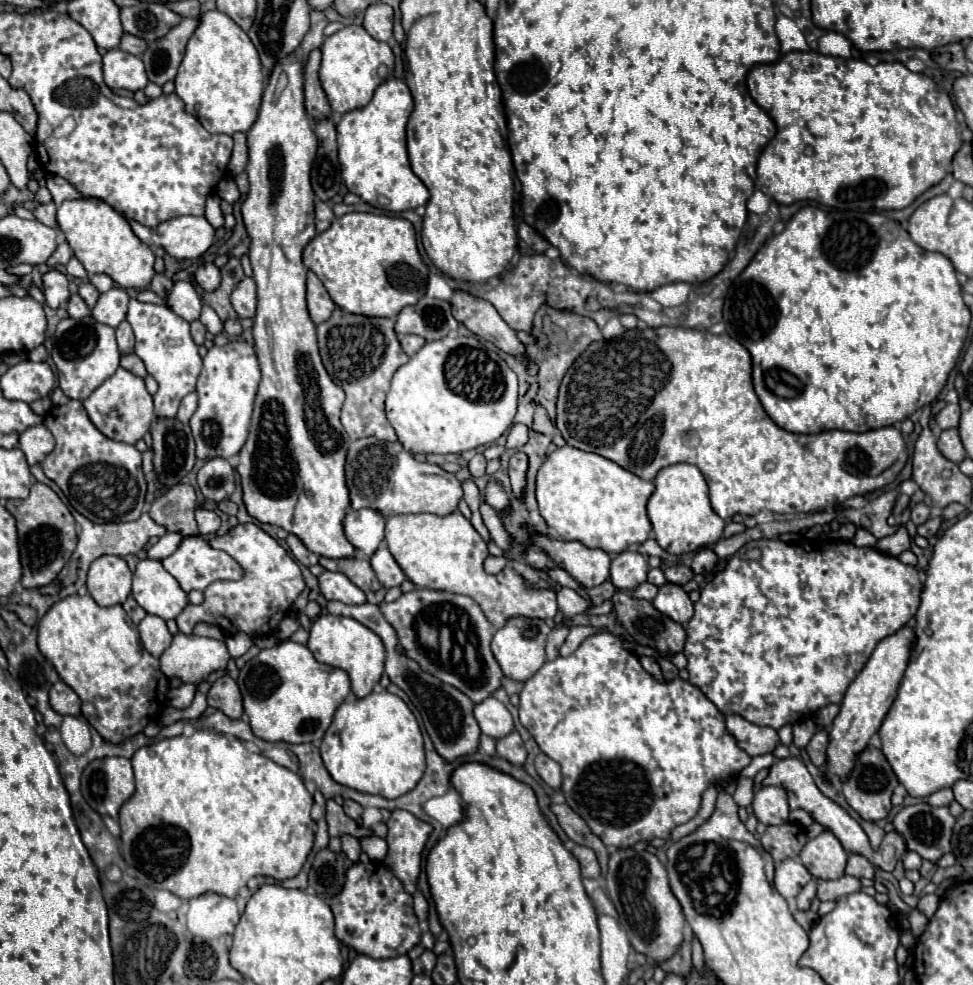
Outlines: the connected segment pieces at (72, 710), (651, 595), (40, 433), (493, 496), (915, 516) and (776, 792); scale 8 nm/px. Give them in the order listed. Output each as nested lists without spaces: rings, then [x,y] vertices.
[[[60,680],[50,690],[50,706],[58,714],[80,716],[80,698],[78,698],[78,694]]]
[[[644,582],[644,584],[638,586],[636,592],[634,592],[636,598],[644,598],[644,600],[648,600],[648,602],[652,602],[652,600],[656,598],[656,594],[658,594],[658,586],[654,586],[654,584],[650,584],[650,582]]]
[[[44,424],[32,426],[20,434],[18,448],[24,452],[28,464],[34,466],[40,464],[54,450],[54,436]]]
[[[490,482],[488,486],[486,486],[486,496],[484,496],[484,500],[490,504],[490,506],[494,506],[494,510],[502,510],[504,506],[508,506],[508,494],[502,490],[502,486],[498,484],[498,482]]]
[[[924,502],[916,504],[916,506],[912,508],[912,514],[910,514],[910,518],[912,518],[912,522],[914,522],[916,526],[924,524],[924,522],[928,520],[928,516],[930,516],[930,508],[928,508]]]
[[[764,786],[754,794],[752,800],[754,816],[758,822],[770,826],[770,824],[784,824],[788,822],[788,800],[786,790],[780,790],[778,786]]]

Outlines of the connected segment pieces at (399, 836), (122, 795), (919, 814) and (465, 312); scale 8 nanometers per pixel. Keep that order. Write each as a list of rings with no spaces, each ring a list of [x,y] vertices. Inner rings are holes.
[[[394,810],[388,826],[388,856],[384,864],[404,882],[404,888],[412,894],[416,890],[416,878],[420,872],[420,854],[432,832],[430,824],[424,824],[406,810]]]
[[[126,758],[92,760],[82,772],[82,796],[100,816],[118,820],[118,810],[132,794],[134,774]]]
[[[924,802],[902,808],[892,820],[896,832],[902,834],[906,848],[930,862],[936,862],[942,854],[950,852],[954,822],[956,820],[946,806],[934,808]]]
[[[454,290],[448,304],[452,306],[454,318],[474,336],[492,342],[508,354],[524,356],[524,344],[516,338],[516,332],[500,318],[490,302],[476,298],[466,290]]]

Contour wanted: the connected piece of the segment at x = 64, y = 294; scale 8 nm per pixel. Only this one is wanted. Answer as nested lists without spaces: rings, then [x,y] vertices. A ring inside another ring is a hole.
[[[52,268],[42,276],[44,282],[44,296],[46,296],[46,304],[50,308],[58,308],[62,304],[68,302],[70,292],[68,292],[68,278],[66,274],[62,274],[60,270]]]

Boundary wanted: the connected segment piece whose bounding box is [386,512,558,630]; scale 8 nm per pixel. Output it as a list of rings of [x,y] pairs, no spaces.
[[[460,512],[444,518],[434,514],[390,516],[386,520],[386,544],[402,572],[414,586],[466,594],[474,598],[496,630],[500,630],[510,618],[516,616],[552,620],[558,612],[556,594],[552,590],[526,588],[524,580],[510,566],[506,566],[496,576],[484,572],[482,562],[488,556],[486,542]]]

